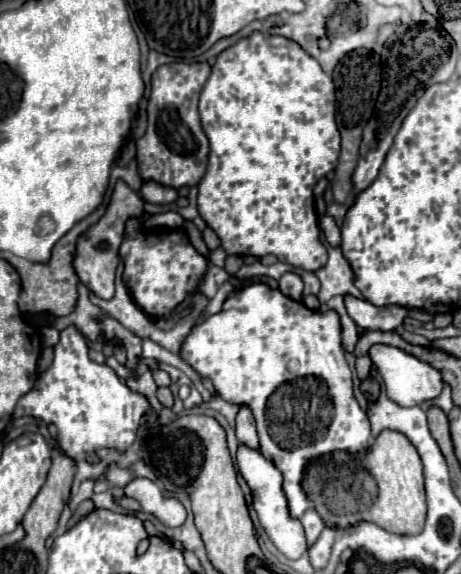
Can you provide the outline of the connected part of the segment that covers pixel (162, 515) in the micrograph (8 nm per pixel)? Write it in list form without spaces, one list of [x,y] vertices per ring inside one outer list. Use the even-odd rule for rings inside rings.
[[[134,479],[124,489],[126,497],[140,503],[140,511],[154,515],[166,527],[180,527],[186,521],[186,509],[176,497],[166,497],[150,479]]]

